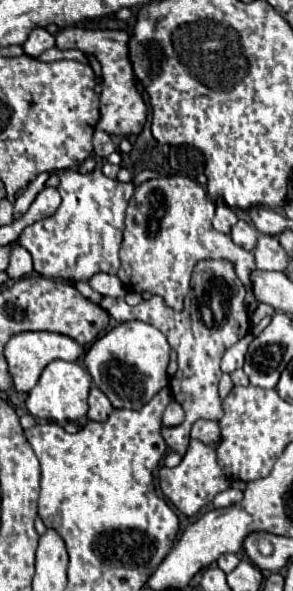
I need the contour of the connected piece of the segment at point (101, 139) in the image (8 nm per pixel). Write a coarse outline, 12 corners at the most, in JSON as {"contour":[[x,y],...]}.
{"contour":[[97,130],[93,136],[95,156],[107,160],[115,152],[113,140]]}

